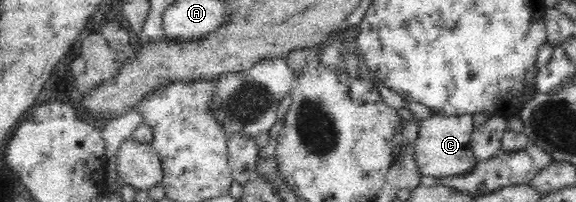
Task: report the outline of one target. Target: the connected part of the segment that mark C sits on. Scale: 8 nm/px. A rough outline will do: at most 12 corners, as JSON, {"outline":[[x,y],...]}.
{"outline":[[473,115],[420,123],[417,166],[436,179],[471,172]]}

